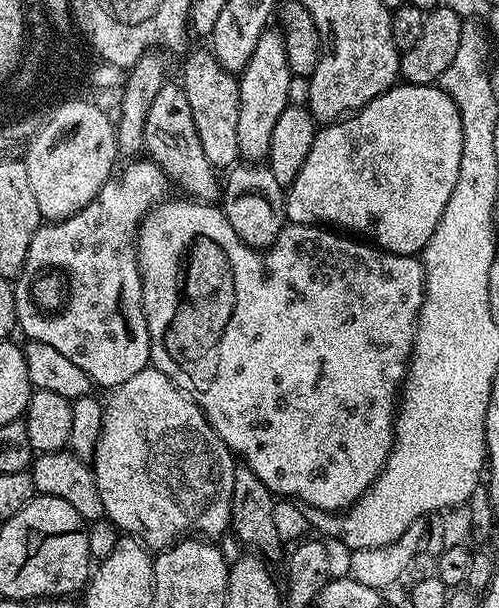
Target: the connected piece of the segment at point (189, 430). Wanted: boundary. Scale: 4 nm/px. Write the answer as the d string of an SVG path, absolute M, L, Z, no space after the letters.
M150 364L143 368L143 372L135 372L127 384L116 387L113 394L104 403L105 415L103 416L103 428L97 441L97 446L93 449L91 459L91 469L93 479L99 488L101 503L105 509L105 517L117 527L118 531L124 532L130 538L136 538L142 542L150 551L160 552L168 550L176 542L182 541L186 536L200 536L205 540L217 540L230 529L232 520L232 489L235 485L235 476L233 475L235 467L235 455L224 444L218 434L209 427L209 422L205 418L205 413L197 407L196 402L180 390L167 375L159 372L157 367Z

